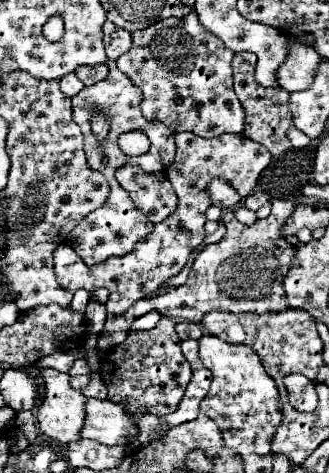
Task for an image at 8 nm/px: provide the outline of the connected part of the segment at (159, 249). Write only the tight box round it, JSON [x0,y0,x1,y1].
[54,133,272,315]

